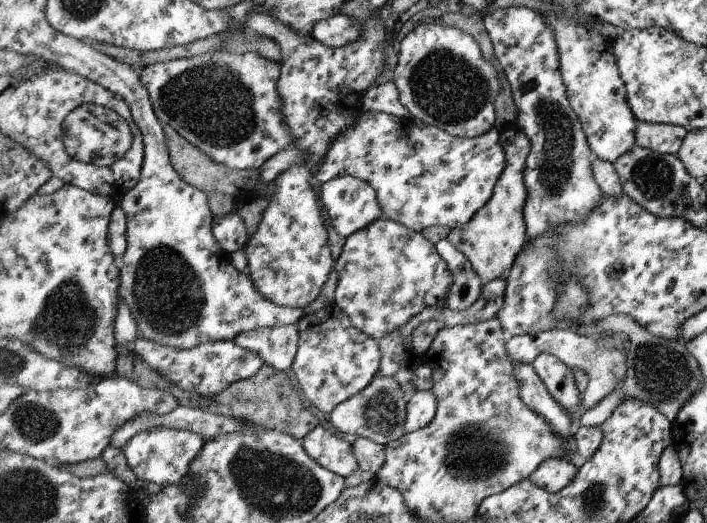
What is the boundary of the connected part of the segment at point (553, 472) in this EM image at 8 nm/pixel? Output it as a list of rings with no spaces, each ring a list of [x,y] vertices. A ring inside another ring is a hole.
[[[548,459],[530,475],[529,479],[534,486],[538,486],[546,492],[555,493],[566,488],[572,482],[578,469],[568,459]]]

